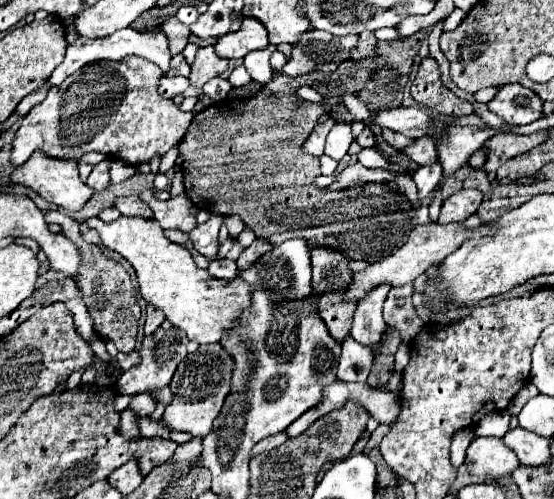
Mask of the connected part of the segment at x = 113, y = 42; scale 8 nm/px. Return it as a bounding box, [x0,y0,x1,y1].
[48,28,170,88]

